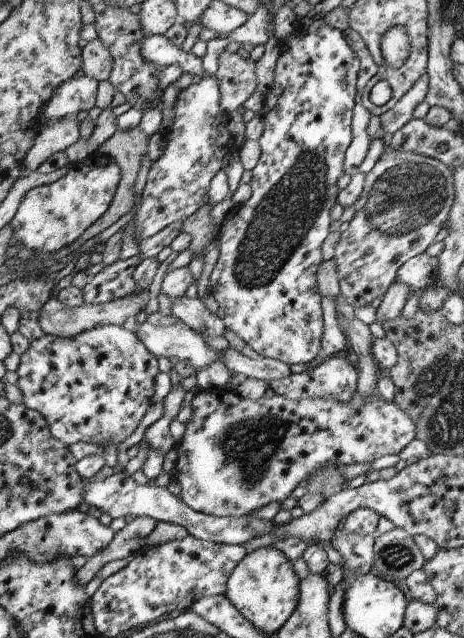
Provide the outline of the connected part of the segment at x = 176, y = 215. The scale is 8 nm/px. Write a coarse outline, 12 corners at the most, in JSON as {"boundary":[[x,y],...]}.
{"boundary":[[213,74],[179,92],[137,243],[205,204],[229,152]]}

